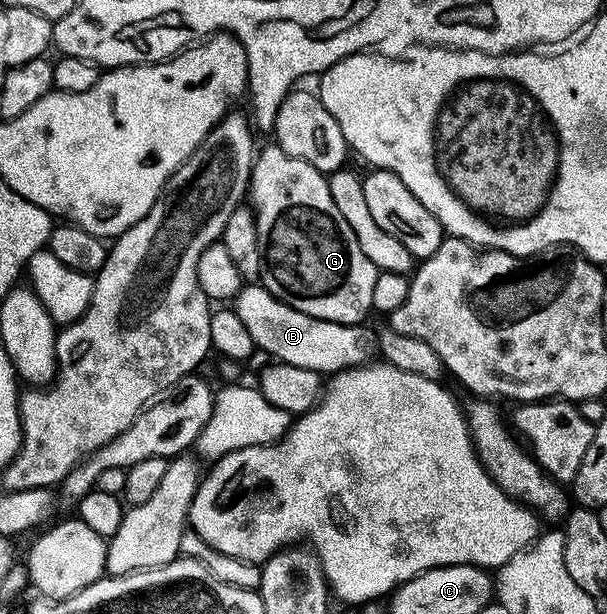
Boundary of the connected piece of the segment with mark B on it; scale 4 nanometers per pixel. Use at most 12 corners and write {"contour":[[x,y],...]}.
{"contour":[[267,287],[232,310],[259,352],[319,373],[363,366],[366,325],[308,317]]}

